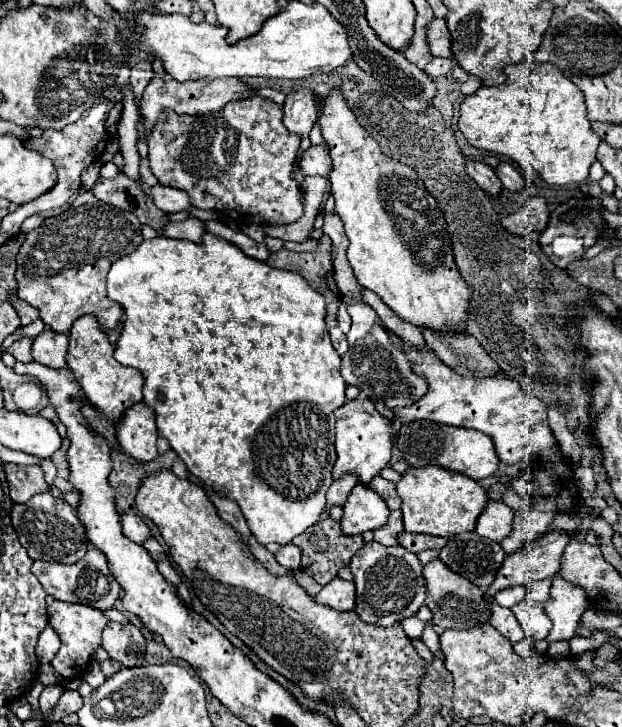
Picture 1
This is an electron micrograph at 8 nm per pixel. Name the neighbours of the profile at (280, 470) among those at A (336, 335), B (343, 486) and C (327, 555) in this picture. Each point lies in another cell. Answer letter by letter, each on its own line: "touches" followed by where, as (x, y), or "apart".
A: touches (332, 344)
B: touches (326, 494)
C: touches (304, 530)

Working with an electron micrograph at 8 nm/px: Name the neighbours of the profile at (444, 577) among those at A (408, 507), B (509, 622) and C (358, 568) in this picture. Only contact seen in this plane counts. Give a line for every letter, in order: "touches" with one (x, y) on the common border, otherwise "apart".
A: apart
B: touches (490, 612)
C: touches (425, 584)

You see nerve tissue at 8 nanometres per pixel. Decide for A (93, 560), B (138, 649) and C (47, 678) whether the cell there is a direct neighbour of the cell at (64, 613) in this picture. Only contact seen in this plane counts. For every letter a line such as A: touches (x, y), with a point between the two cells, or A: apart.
A: touches (79, 603)
B: touches (101, 633)
C: touches (56, 671)

